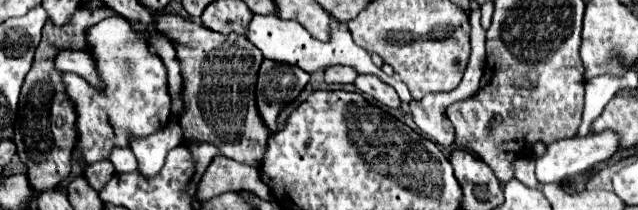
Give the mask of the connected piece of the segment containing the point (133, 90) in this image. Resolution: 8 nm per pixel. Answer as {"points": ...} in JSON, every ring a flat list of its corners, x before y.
{"points":[[108,17,108,21,100,21,100,25,88,29,88,41,92,43,92,57,100,61,100,73,104,73,104,81,108,81,108,97,100,97,96,89,88,89,88,85,84,85,80,77,72,77,72,73,64,73,64,85,72,101,76,103,76,113,78,113,76,149,80,149,80,153,88,163,96,163,108,159,110,149,114,145,128,147,128,135,146,137,150,133,160,131,170,121,172,101,168,95,168,75,162,59,156,53,150,53,146,41,136,41,136,33,132,33,132,25,128,23,128,19,120,21,120,17]]}

